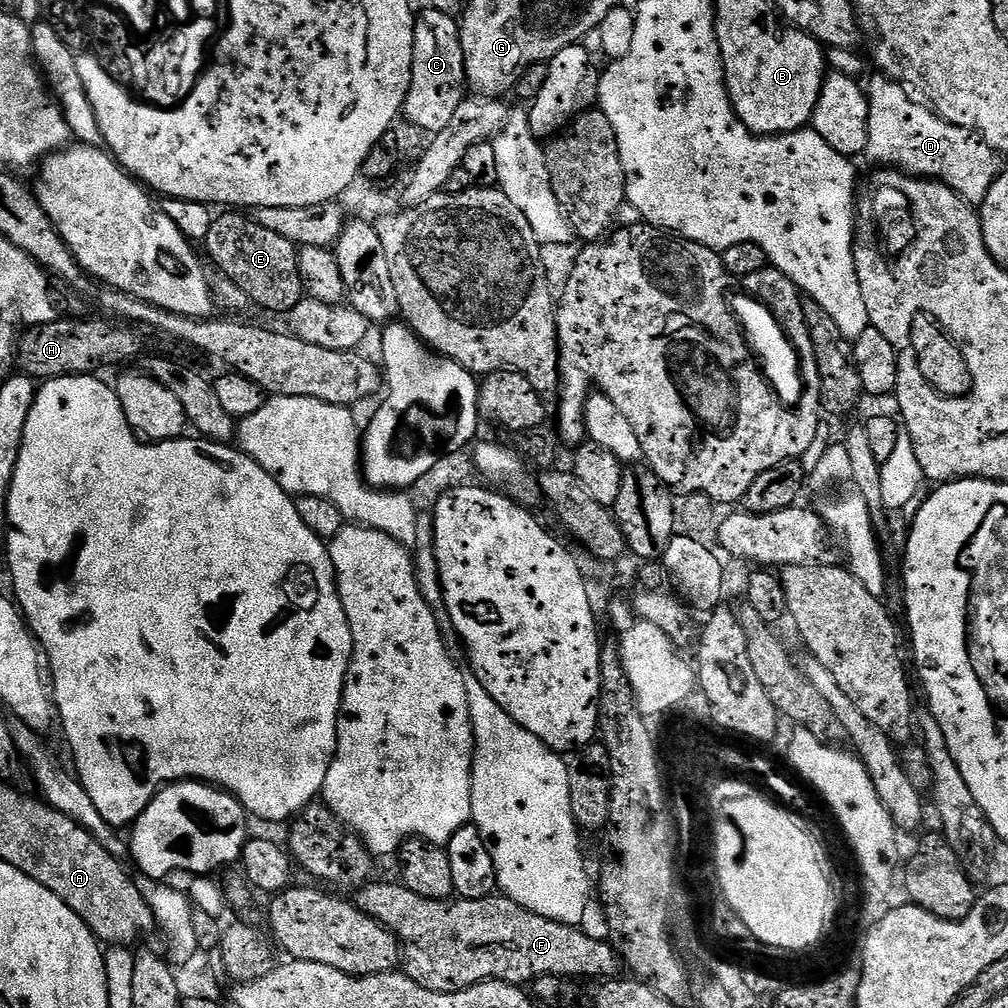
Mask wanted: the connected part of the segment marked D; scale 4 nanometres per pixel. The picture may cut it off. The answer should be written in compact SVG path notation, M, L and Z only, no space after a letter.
M876 74L866 84L868 94L868 146L867 159L876 164L885 164L885 169L899 170L917 178L931 178L953 188L965 202L973 206L982 204L987 191L998 175L997 153L976 132L962 126L952 125L919 99L911 100L909 89L883 74Z

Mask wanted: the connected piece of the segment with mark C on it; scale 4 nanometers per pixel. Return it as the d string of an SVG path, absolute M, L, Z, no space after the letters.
M424 6L424 9L416 12L414 62L410 90L406 94L402 109L403 119L408 119L414 127L421 128L422 131L428 132L427 134L440 132L450 126L454 110L458 110L458 106L466 99L467 88L466 58L460 41L457 17Z

